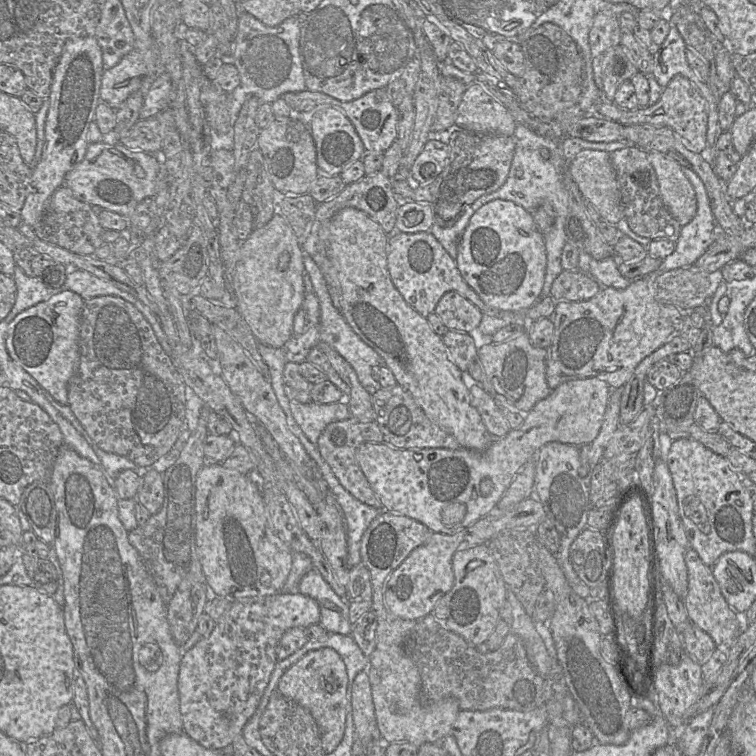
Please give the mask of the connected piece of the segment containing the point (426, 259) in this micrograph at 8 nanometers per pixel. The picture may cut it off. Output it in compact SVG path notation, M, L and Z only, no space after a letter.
M429 231L418 233L391 232L386 246L387 267L391 280L404 300L420 315L428 317L434 313L441 297L448 291L457 291L483 314L495 316L511 323L532 323L541 318L550 318L555 301L551 296L541 297L530 308L520 311L505 311L486 305L478 294L463 279L455 260Z

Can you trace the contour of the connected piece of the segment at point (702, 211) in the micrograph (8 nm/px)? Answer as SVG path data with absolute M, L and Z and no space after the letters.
M682 167L682 171L695 191L697 212L695 217L681 228L674 252L665 257L658 270L650 275L659 276L670 270L692 266L715 239L717 223L706 188L693 170Z

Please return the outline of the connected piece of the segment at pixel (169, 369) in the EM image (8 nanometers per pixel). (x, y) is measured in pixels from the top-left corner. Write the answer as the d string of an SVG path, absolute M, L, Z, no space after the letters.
M102 295L84 300L79 321L79 366L68 382L68 406L94 443L101 449L124 456L138 466L148 467L167 454L175 445L181 431L187 429L186 384L170 356L158 341L153 328L136 307L118 296Z

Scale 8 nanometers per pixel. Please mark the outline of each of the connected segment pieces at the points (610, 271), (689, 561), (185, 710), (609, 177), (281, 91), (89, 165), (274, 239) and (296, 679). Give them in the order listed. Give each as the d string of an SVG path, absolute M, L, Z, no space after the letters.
M580 251L577 269L596 280L601 287L625 289L632 281L620 274L619 263L615 255L596 260L586 252Z
M691 546L686 550L685 562L688 572L688 590L684 602L689 619L714 640L716 649L728 650L741 632L736 612L725 600L711 566L706 565Z
M300 593L233 601L208 637L182 655L178 692L183 732L208 749L232 745L254 714L277 660L277 646L290 628L319 624L320 606Z
M583 150L568 162L567 166L583 196L595 206L604 221L616 225L624 219L619 186L608 152Z
M243 9L238 10L238 26L232 42L232 50L229 56L221 57L224 63L234 64L240 76L238 87L231 92L234 121L242 104L250 96L257 97L261 103L272 103L286 93L301 92L307 89L299 54L299 39L300 25L297 16L292 16L277 26L266 26Z
M90 143L84 159L66 175L64 185L81 202L129 218L144 199L155 197L159 187L160 163L156 154L132 150L122 143Z
M279 213L263 227L253 229L242 243L232 288L236 308L259 343L282 349L293 337L294 318L306 295L304 256L300 239Z
M329 647L310 651L282 675L276 689L311 713L319 726L325 754L333 752L344 737L346 717L351 712L350 681L342 657Z

